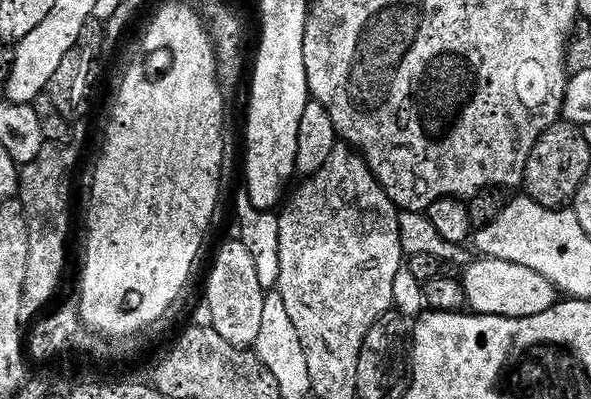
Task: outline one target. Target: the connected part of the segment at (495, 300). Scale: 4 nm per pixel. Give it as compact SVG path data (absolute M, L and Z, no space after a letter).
M493 257L476 260L473 260L463 270L464 275L462 274L467 308L471 312L510 319L526 319L530 315L542 315L542 311L550 311L550 307L556 305L558 290L554 283L550 283L550 279L546 279L546 275L530 271L530 267L506 263Z

